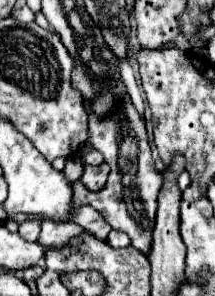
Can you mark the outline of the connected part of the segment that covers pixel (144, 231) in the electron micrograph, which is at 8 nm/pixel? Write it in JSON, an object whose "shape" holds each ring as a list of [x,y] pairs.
{"shape":[[[124,98],[122,108],[114,112],[110,118],[100,120],[92,114],[90,108],[88,112],[90,112],[88,140],[98,152],[102,152],[106,164],[110,166],[110,176],[104,190],[96,192],[88,190],[82,182],[74,182],[72,206],[78,208],[82,204],[88,204],[96,208],[114,230],[122,230],[130,236],[134,248],[138,248],[142,254],[148,254],[152,246],[152,230],[156,224],[156,198],[162,188],[162,174],[156,172],[154,168],[144,120],[132,106],[130,98]]]}

